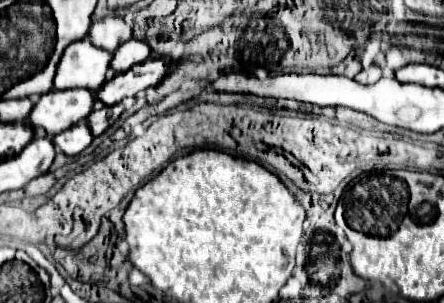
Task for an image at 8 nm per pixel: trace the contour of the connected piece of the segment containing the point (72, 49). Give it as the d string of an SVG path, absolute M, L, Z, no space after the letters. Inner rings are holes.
M90 38L72 42L58 64L54 88L70 90L70 88L88 88L98 90L102 82L108 80L106 72L110 70L110 58L114 54L108 50L100 50L90 42Z

